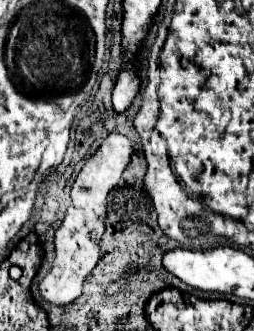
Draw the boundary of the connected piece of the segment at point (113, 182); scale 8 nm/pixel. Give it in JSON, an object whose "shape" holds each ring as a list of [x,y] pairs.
{"shape":[[[110,133],[102,141],[98,151],[86,161],[82,171],[78,173],[74,187],[72,187],[72,205],[68,207],[66,217],[54,235],[54,251],[56,251],[54,265],[38,285],[44,301],[48,301],[52,305],[68,305],[76,297],[80,297],[86,275],[96,267],[96,263],[100,259],[98,243],[104,233],[108,193],[118,185],[122,171],[130,163],[132,151],[134,151],[134,147],[128,137],[124,137],[120,133]]]}

